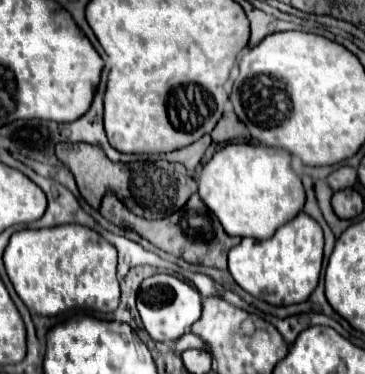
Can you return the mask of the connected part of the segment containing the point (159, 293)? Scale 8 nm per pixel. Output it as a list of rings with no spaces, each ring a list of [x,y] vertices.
[[[156,274],[156,276],[146,278],[140,284],[138,312],[140,312],[144,328],[152,340],[172,342],[172,340],[180,338],[186,332],[186,328],[190,328],[196,320],[200,320],[202,298],[200,298],[200,292],[194,286],[190,286],[188,282],[184,282],[176,276],[170,276],[170,274]]]

